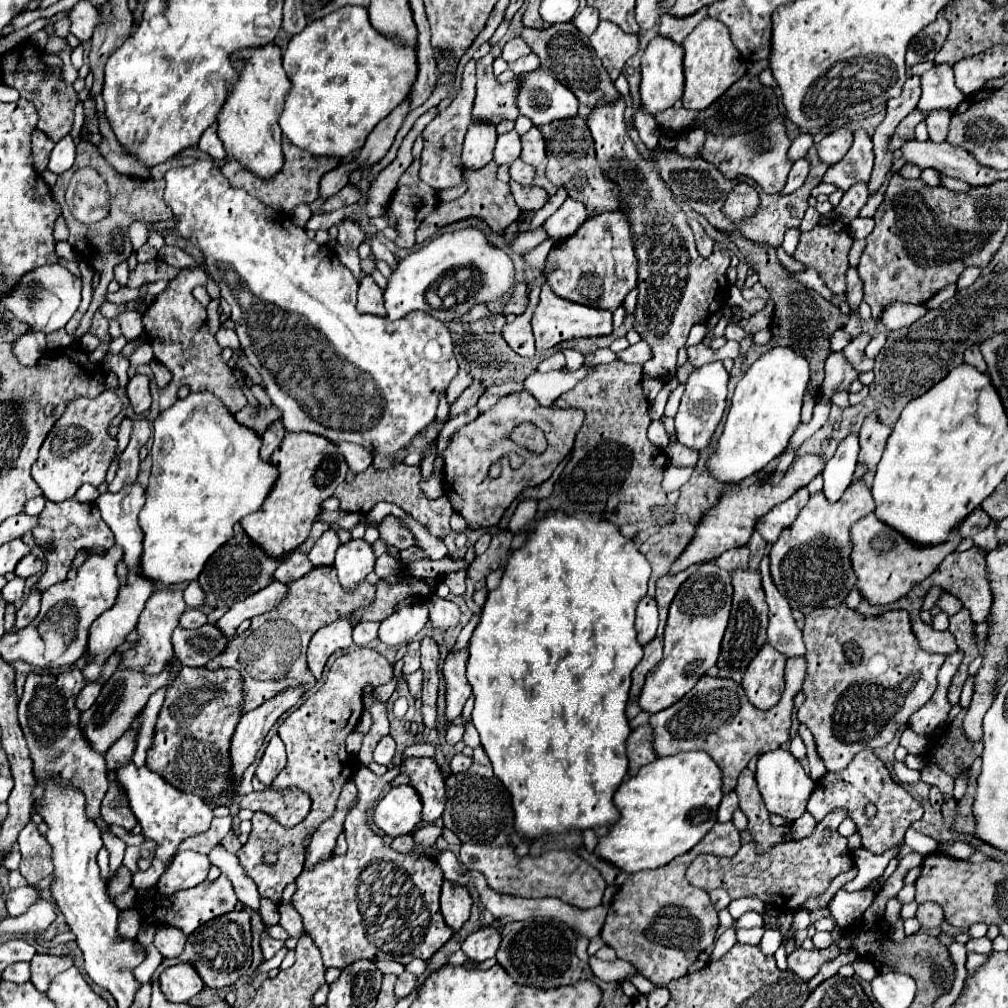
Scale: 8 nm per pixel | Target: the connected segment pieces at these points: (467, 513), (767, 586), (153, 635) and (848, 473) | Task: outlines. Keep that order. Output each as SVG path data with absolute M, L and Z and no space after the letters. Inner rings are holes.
M519 391L505 395L493 409L487 413L481 413L473 423L465 425L459 429L453 439L449 449L443 453L445 457L445 495L449 497L453 509L461 513L471 529L489 529L499 523L507 507L513 503L513 499L525 489L543 483L545 479L551 477L555 467L569 455L573 449L575 435L579 433L581 425L585 421L585 413L579 409L563 409L563 411L553 411L545 409L537 403L537 399L529 391ZM525 423L531 423L539 427L545 437L547 437L547 449L543 453L531 453L525 447L519 447L517 443L511 441L511 431ZM507 453L519 453L523 457L523 465L519 469L505 469L503 475L497 479L489 479L487 471L491 463L497 459L505 457Z
M765 555L761 559L761 575L763 575L763 589L769 605L769 629L767 629L767 641L781 651L787 657L805 655L805 645L801 639L801 629L795 625L795 619L791 615L791 607L787 599L777 591L771 573L769 573L769 557Z
M163 587L163 589L153 591L153 595L147 599L145 609L143 609L143 613L139 617L139 623L137 623L139 643L137 643L137 647L133 647L125 653L125 657L119 665L137 667L137 669L147 671L147 673L159 673L161 667L165 667L165 663L173 659L171 635L173 635L173 629L179 625L179 617L181 617L183 611L185 611L185 601L183 601L183 591L181 589Z
M849 433L837 447L835 455L823 469L823 493L829 501L837 501L843 491L851 485L855 467L859 463L859 435Z

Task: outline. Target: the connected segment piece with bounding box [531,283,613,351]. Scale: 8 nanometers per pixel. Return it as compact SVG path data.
M547 283L541 287L541 301L537 305L537 311L533 315L533 335L537 351L549 349L561 341L573 339L573 337L593 337L593 335L609 335L613 331L613 313L597 307L587 307L581 303L571 303L565 299L559 299Z

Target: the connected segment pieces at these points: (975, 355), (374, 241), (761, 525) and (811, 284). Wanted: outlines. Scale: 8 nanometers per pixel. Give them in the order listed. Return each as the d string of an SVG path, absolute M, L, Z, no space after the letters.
M971 345L971 347L965 351L963 361L969 363L969 365L973 365L973 367L977 367L979 371L985 371L985 369L987 369L985 359L983 359L983 355L981 355L981 351L979 351L979 345Z
M373 235L369 241L371 241L371 251L372 254L375 255L375 258L385 261L393 270L395 270L397 267L397 260L394 254L389 251L375 235Z
M799 487L799 489L795 491L795 495L791 495L787 501L775 505L767 515L763 515L763 517L757 521L755 529L763 535L763 539L765 539L767 543L775 543L777 537L781 535L781 531L783 531L785 527L789 527L789 525L797 519L799 511L805 507L807 499L809 499L807 487Z
M808 269L799 273L791 273L791 275L793 279L805 285L807 288L813 289L818 294L821 294L827 301L831 302L834 297L834 293L827 288L823 280L814 269Z

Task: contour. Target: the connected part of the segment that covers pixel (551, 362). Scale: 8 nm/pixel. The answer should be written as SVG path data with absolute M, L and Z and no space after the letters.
M557 351L555 355L551 355L551 357L547 357L545 361L541 361L539 363L539 371L551 371L551 369L561 369L565 365L565 357L563 357L563 353L561 351Z

